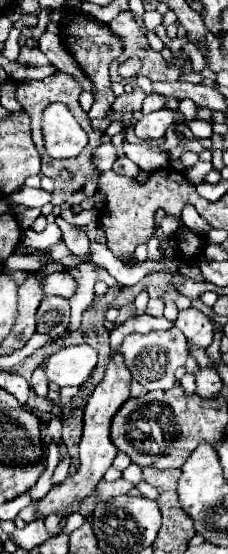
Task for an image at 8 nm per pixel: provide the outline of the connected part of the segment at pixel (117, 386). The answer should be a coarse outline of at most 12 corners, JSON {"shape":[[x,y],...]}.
{"shape":[[121,354],[85,406],[79,470],[37,502],[71,514],[91,496],[119,450],[109,428],[131,396]]}

